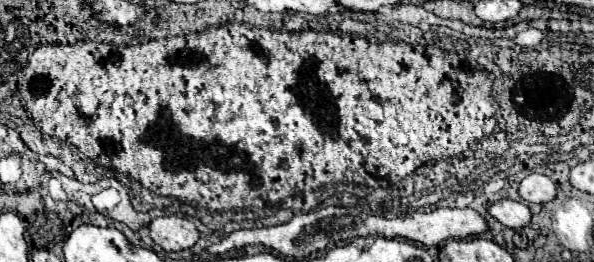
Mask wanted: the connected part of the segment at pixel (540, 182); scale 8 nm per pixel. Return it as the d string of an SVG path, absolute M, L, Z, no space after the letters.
M529 174L519 184L519 196L523 202L549 202L555 198L555 184L543 174Z

